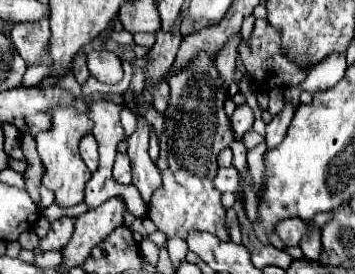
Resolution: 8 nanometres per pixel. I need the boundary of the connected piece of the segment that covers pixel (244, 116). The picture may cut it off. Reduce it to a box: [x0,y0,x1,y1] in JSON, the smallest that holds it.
[231,103,255,137]

